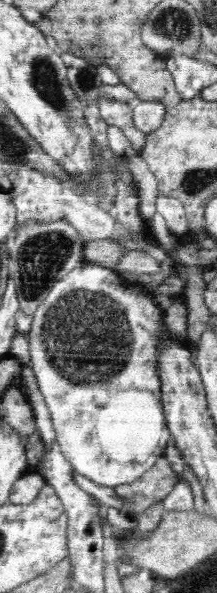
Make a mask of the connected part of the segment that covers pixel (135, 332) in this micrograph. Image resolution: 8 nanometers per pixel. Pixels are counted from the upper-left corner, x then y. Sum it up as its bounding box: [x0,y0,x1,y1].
[29,261,174,488]

